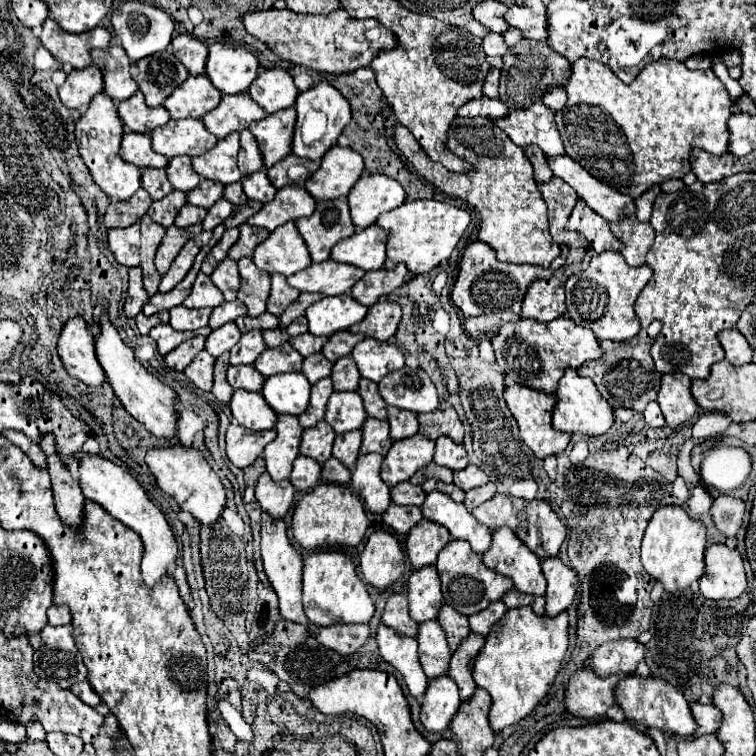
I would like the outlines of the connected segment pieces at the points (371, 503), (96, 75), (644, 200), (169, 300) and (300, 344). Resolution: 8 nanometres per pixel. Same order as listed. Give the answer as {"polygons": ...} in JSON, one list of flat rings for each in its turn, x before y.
{"polygons":[[[377,453,361,455,355,463,351,477,353,493,357,493,363,499,363,503,371,513,383,513,391,505,389,487,379,477,381,463,383,457]],[[89,65,85,69,73,69,67,81,59,87,61,103,69,109,85,109,91,99,103,91,103,75,99,67]],[[653,185,647,193,643,193,641,197,635,199,637,203,637,219,639,221,649,221,651,219,651,211,653,211,653,201,655,197,661,193,661,187,659,185]],[[219,225,217,229,213,229,211,241,201,249,201,253,197,255,197,259,195,259,191,271,187,273,187,277,185,277,177,287,173,287,171,291,167,291,167,293,155,293,155,295,147,301,147,305,143,307,143,313,145,313,145,315,153,315,153,313,159,313,159,311,163,311,163,309,173,309,173,307,181,305,181,303,187,299,187,295,191,293,193,281,195,281,195,277,197,277,197,273,199,273,199,269,201,269,203,257,205,257,205,255,209,253,209,249,223,237,223,233,225,233,225,227,223,227,223,225]],[[303,333,303,335,297,335,297,337,289,339,289,343,293,345,293,349,297,349,303,357,319,353,323,349,325,341,329,341,329,337,315,337,311,333]]]}

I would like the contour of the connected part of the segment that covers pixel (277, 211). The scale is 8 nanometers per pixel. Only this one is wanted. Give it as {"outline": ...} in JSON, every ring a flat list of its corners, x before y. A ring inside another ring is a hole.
{"outline":[[283,187,277,191,275,199,265,203,263,209,253,215,247,223,255,227,265,227,269,231,277,229,287,221,309,217,317,207,317,201,309,195,305,187]]}

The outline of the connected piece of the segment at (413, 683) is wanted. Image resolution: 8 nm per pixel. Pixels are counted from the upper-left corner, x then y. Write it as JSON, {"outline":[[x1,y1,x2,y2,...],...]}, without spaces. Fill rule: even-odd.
{"outline":[[379,625,377,645,379,645,381,657,403,675,409,693,421,699,427,689,427,677,421,671,421,663,417,655,417,641,413,637,399,635,391,627]]}

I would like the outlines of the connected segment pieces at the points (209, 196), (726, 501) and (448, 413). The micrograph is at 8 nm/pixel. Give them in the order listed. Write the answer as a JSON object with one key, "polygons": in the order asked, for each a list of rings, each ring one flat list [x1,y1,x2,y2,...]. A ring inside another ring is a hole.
{"polygons":[[[201,179,201,183,189,191,187,195,187,201,191,205,197,205,197,207,205,207,209,209,211,205,215,205,221,197,223,197,223,183,219,181,209,181,209,179]],[[717,497,713,501,711,507,711,517,717,525,717,529,727,537,727,539,735,539,741,523,743,523,743,515,745,515,745,503,733,497]],[[441,401,437,411,419,415,419,433,435,441,441,435,451,437,455,443,463,443,463,423,459,421,457,411,447,401]]]}

